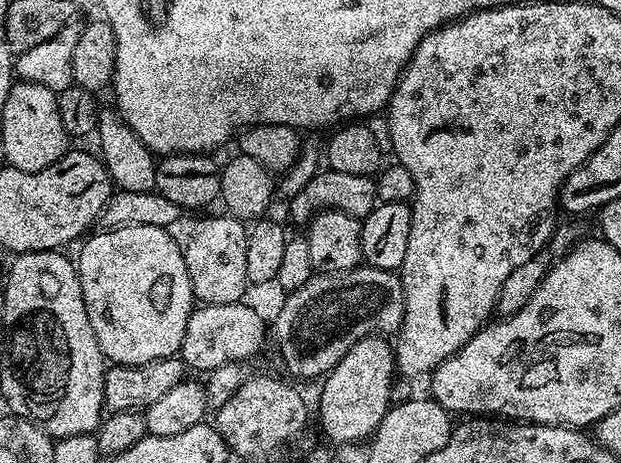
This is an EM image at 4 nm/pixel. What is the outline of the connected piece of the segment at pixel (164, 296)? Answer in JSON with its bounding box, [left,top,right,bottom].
[75,226,195,366]

